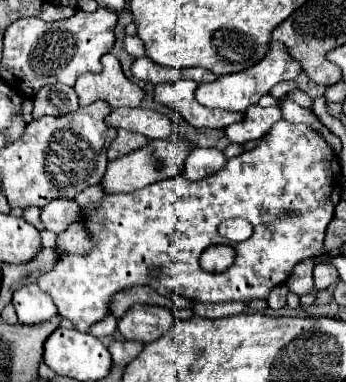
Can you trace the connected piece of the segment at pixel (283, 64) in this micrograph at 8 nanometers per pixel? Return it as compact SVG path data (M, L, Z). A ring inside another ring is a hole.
M271 42L271 50L259 64L255 64L253 68L247 68L243 72L237 72L237 74L221 76L213 84L199 84L195 90L195 98L197 98L197 102L201 102L207 108L245 112L249 106L257 104L261 96L269 94L269 90L275 84L279 84L283 80L295 80L299 74L301 74L301 64L289 56L287 46L283 46L283 42Z

